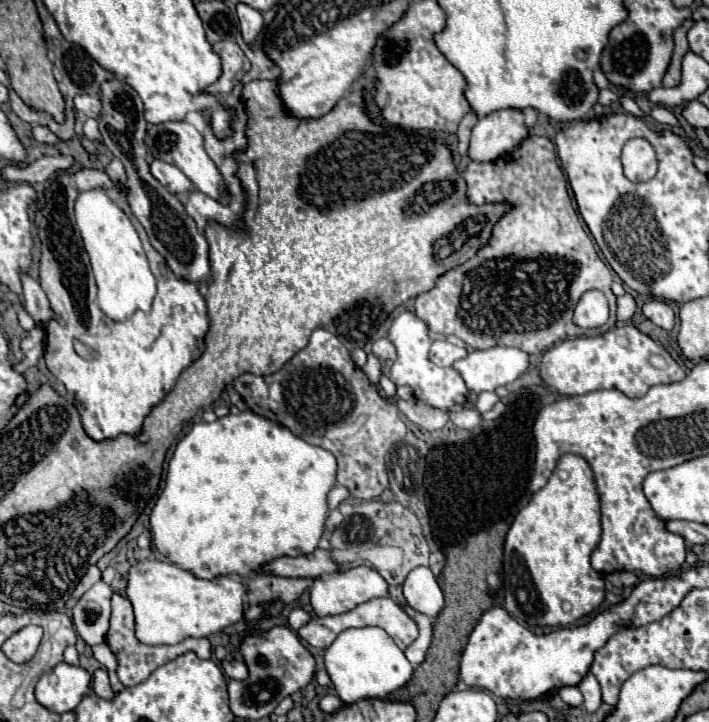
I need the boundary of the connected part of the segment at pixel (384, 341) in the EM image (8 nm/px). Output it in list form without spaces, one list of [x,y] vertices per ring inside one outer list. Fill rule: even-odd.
[[[382,337],[382,339],[376,339],[372,343],[372,353],[382,359],[382,361],[394,361],[396,359],[396,347],[392,345],[392,341],[388,337]]]

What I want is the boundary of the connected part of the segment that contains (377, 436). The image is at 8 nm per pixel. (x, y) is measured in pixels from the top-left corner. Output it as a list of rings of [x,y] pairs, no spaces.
[[[316,329],[310,335],[308,345],[296,353],[278,373],[258,377],[252,373],[244,373],[234,379],[234,389],[242,395],[244,403],[258,415],[264,415],[284,427],[288,427],[294,435],[304,441],[324,447],[332,451],[338,459],[338,483],[348,487],[352,497],[358,499],[374,499],[384,489],[388,489],[388,473],[386,473],[386,453],[390,447],[404,439],[406,425],[398,415],[398,407],[390,405],[386,399],[378,395],[376,385],[372,385],[366,373],[352,361],[348,349],[342,341],[326,329]]]

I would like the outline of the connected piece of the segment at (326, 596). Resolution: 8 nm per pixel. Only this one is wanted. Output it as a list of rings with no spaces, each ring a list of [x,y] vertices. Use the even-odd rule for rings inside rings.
[[[364,565],[348,569],[348,571],[338,571],[332,575],[318,577],[310,589],[310,603],[312,603],[312,609],[316,611],[318,617],[348,613],[374,597],[388,597],[388,583],[384,581],[384,577],[376,569],[364,567]]]

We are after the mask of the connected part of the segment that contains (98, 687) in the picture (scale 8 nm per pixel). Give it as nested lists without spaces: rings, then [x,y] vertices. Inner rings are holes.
[[[98,669],[94,671],[94,677],[92,677],[92,689],[98,697],[102,699],[112,699],[114,697],[114,691],[110,689],[110,683],[108,683],[108,673]]]

